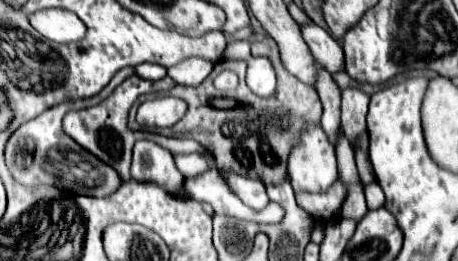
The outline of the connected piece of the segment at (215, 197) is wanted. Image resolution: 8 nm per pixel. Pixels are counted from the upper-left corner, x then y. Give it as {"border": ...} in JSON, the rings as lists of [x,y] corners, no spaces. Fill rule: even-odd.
{"border":[[[209,165],[209,169],[205,173],[193,177],[193,179],[185,179],[185,189],[193,189],[193,197],[197,201],[211,203],[215,213],[221,213],[221,215],[231,215],[237,219],[247,219],[247,221],[257,221],[257,223],[277,223],[277,221],[281,221],[281,217],[285,217],[285,211],[275,203],[271,203],[267,207],[267,211],[271,209],[275,213],[271,219],[267,217],[267,213],[251,211],[231,191],[227,179],[215,165]]]}

